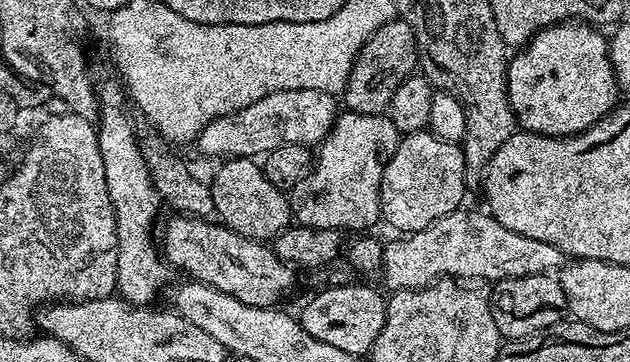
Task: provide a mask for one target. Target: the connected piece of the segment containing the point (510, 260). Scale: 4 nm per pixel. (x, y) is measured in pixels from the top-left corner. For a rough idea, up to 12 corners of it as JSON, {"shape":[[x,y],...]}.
{"shape":[[460,208],[383,247],[392,291],[551,274],[553,244]]}

